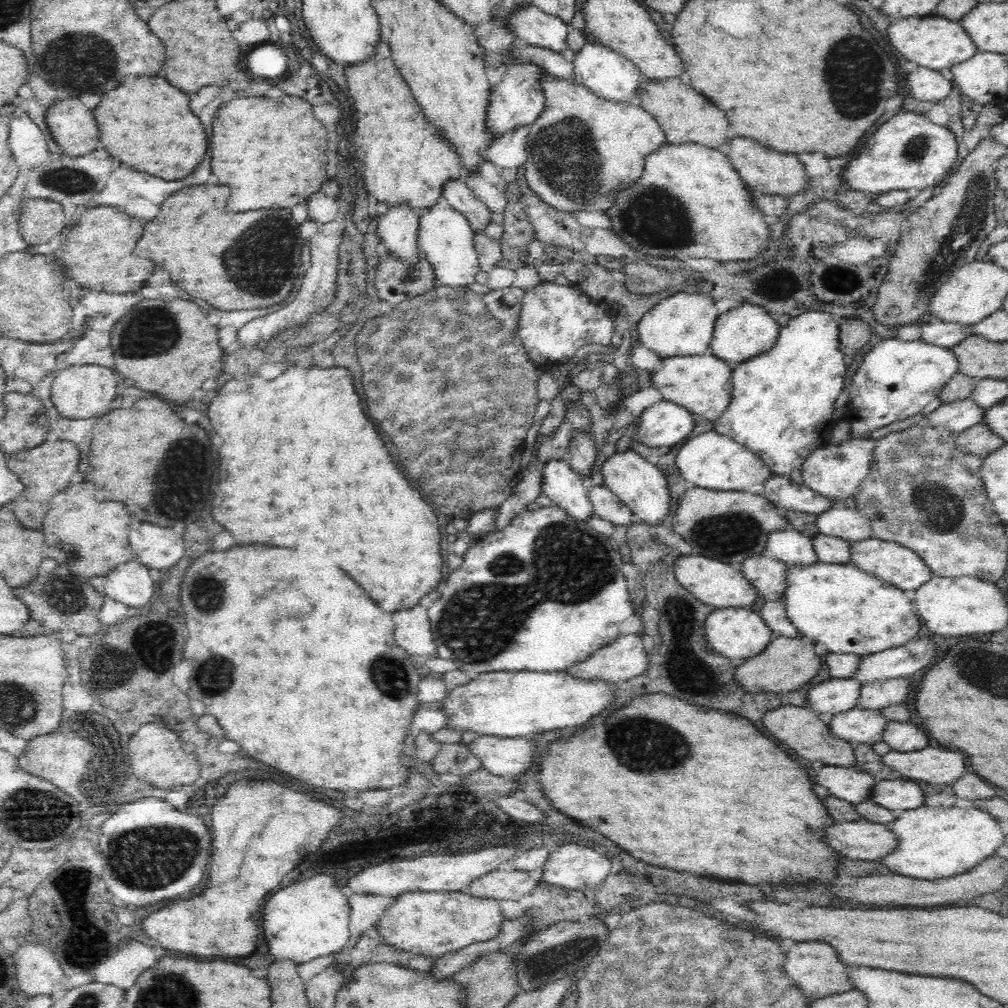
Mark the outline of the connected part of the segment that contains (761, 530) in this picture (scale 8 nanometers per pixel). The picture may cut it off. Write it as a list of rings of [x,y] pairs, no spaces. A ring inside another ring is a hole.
[[[694,487],[679,500],[674,530],[691,545],[692,555],[702,555],[739,567],[747,558],[767,553],[767,540],[772,532],[791,528],[792,521],[780,516],[778,506],[760,494],[744,491],[713,491]]]

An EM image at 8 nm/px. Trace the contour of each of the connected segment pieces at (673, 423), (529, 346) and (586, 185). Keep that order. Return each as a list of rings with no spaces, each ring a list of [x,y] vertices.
[[[669,401],[658,402],[644,409],[636,420],[637,440],[645,446],[661,449],[684,442],[688,436],[696,436],[694,426],[700,424],[694,412]]]
[[[539,282],[525,291],[516,334],[531,359],[542,368],[565,364],[586,344],[609,346],[615,332],[610,302],[593,300],[579,286]]]
[[[546,75],[542,86],[546,108],[533,122],[534,128],[531,128],[528,146],[536,148],[528,148],[527,160],[523,165],[530,189],[547,204],[568,213],[608,210],[614,204],[614,200],[610,200],[610,190],[622,190],[626,186],[632,186],[644,174],[648,155],[669,143],[663,127],[642,106],[606,100],[581,82],[570,83]]]

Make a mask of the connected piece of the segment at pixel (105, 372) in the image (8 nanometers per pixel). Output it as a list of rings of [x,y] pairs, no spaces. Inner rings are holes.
[[[97,364],[63,368],[53,380],[51,388],[51,400],[60,415],[73,420],[102,416],[112,400],[118,396],[118,378],[114,370],[114,367]]]

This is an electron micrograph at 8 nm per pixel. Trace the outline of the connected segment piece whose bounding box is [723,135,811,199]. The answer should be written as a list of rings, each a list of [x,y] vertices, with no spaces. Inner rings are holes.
[[[734,135],[723,151],[752,191],[787,199],[810,190],[811,177],[808,176],[807,166],[794,153],[778,152],[754,140]]]

